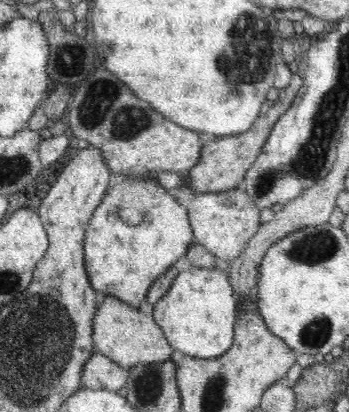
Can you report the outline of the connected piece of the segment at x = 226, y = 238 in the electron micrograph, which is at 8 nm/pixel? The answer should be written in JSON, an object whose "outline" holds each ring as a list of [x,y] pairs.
{"outline":[[[242,187],[223,192],[195,193],[185,208],[195,241],[228,263],[243,253],[248,241],[251,241],[251,237],[259,229],[260,209]]]}

